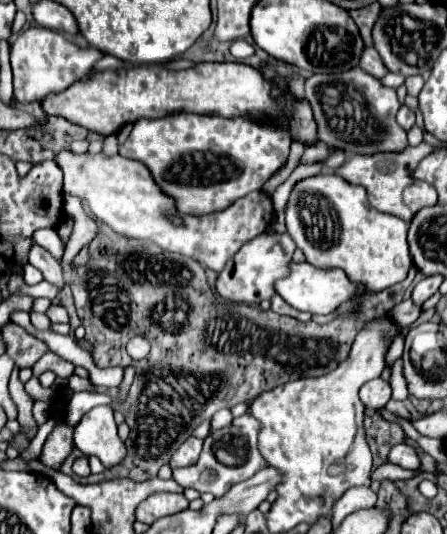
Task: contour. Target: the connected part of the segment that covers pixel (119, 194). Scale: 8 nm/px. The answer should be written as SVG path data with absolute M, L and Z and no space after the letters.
M69 148L61 150L55 156L55 162L63 170L65 186L63 192L77 196L81 202L87 202L93 216L107 226L111 226L117 234L137 240L149 240L157 246L189 256L203 266L221 272L225 262L237 254L237 250L265 232L273 220L273 202L265 192L253 192L245 198L239 198L229 208L197 218L185 216L185 226L173 226L165 216L177 214L173 208L173 200L159 194L157 186L153 186L153 178L149 178L149 170L141 166L141 162L103 154L73 154Z

